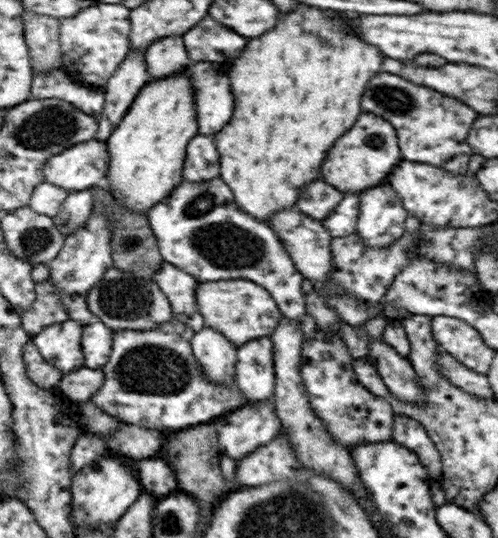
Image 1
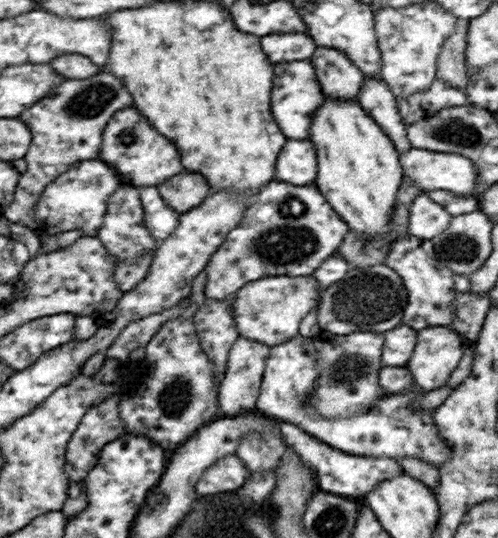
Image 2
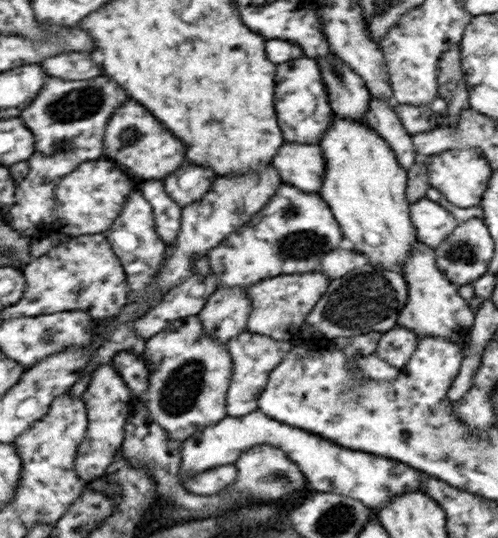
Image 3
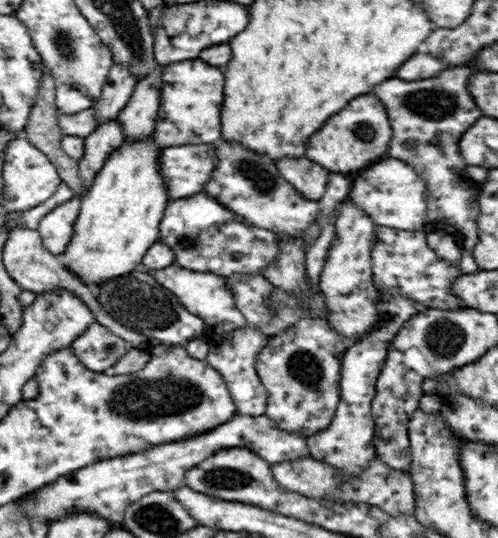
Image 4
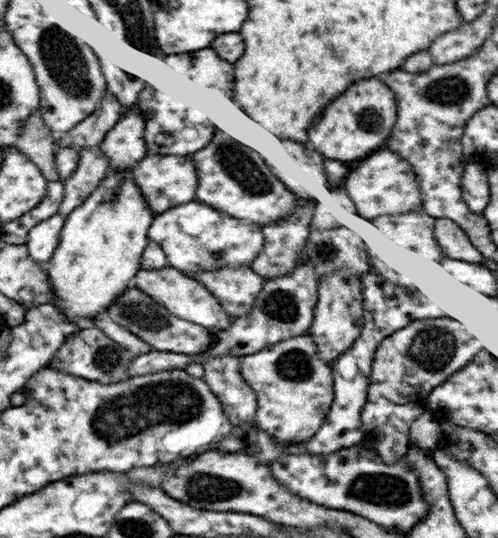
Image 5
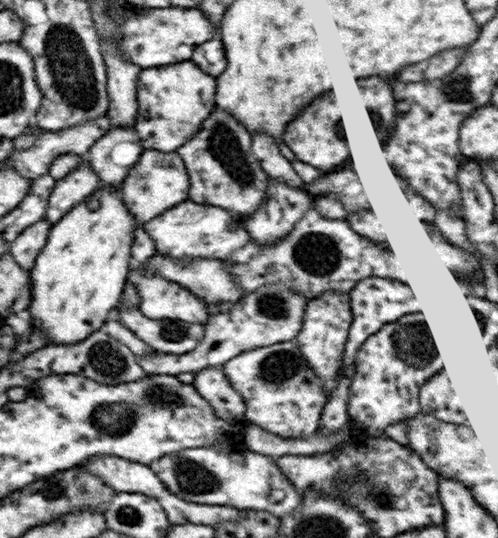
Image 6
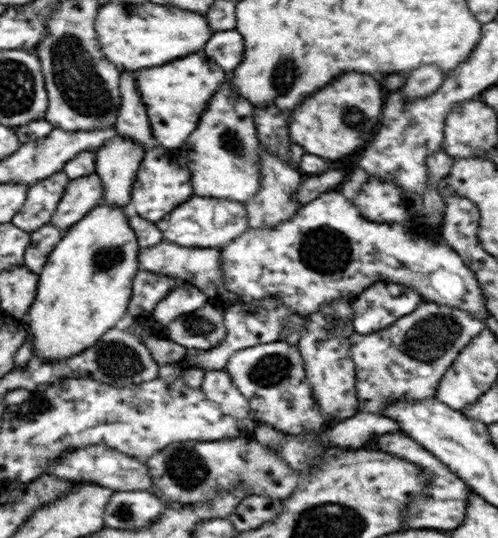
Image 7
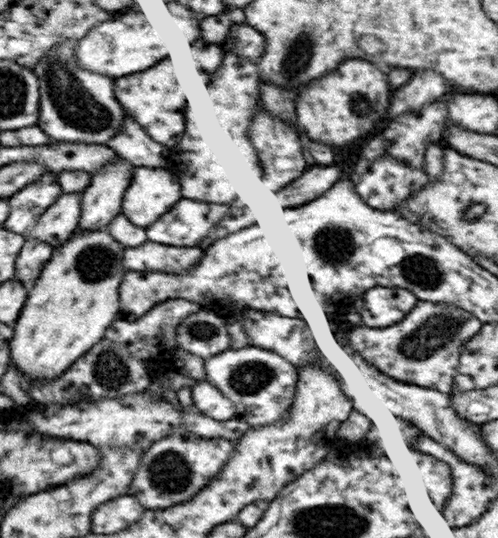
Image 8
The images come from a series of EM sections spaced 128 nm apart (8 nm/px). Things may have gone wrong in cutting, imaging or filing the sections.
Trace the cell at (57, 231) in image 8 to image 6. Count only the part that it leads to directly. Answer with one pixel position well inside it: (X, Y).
(71, 190)

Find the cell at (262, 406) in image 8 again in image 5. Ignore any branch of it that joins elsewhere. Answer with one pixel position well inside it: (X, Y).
(294, 388)

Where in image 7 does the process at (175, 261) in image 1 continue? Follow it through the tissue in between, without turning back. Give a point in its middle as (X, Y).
(201, 223)

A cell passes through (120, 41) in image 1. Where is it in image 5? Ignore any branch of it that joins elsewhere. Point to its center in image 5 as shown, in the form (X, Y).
(71, 83)

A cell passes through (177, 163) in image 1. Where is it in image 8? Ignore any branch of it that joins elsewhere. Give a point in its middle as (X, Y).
(74, 300)

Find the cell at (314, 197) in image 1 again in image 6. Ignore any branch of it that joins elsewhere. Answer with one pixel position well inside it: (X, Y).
(265, 149)

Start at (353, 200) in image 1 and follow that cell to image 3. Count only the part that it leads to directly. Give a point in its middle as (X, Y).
(167, 214)

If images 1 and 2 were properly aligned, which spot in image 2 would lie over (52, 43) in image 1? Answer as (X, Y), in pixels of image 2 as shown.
(445, 43)

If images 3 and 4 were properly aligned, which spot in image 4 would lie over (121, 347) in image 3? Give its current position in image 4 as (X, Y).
(376, 347)

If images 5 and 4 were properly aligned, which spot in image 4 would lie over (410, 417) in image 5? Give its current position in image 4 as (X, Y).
(416, 410)

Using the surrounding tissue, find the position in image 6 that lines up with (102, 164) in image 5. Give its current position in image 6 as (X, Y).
(98, 160)

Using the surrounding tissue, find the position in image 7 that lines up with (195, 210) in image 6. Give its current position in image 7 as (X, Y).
(204, 207)

